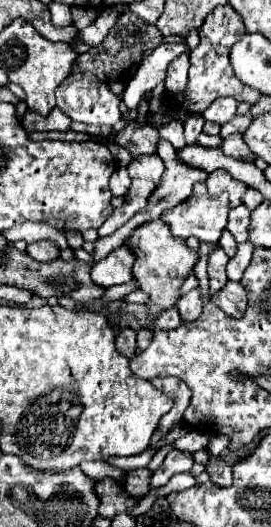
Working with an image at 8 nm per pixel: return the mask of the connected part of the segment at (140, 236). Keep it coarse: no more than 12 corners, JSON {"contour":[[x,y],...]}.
{"contour":[[162,219],[126,245],[148,319],[176,307],[198,253]]}

